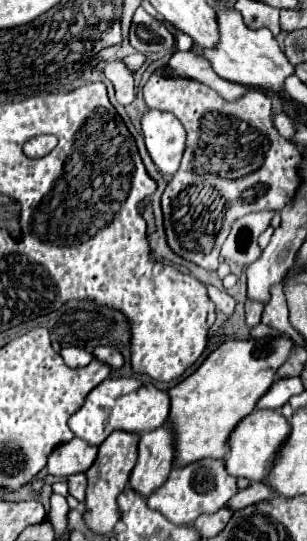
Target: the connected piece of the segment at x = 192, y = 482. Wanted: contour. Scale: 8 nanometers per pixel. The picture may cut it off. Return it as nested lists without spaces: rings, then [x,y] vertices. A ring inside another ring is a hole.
[[[202,459],[182,469],[172,469],[168,481],[148,497],[148,507],[160,511],[168,521],[176,525],[194,525],[194,521],[200,515],[212,515],[218,509],[222,509],[228,503],[228,499],[236,495],[236,491],[236,477],[228,475],[222,461]]]

